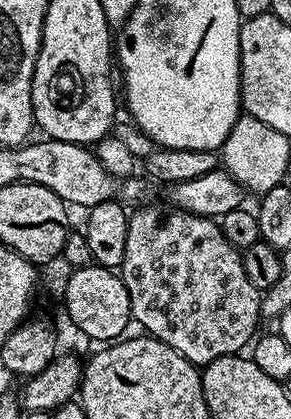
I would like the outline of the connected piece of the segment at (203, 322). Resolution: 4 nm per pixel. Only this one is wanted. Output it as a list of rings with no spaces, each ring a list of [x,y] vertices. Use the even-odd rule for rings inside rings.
[[[142,204],[129,213],[127,251],[119,270],[131,299],[132,320],[136,324],[138,321],[148,336],[167,343],[198,367],[210,365],[220,357],[240,354],[244,350],[241,348],[245,344],[246,348],[258,332],[257,321],[262,320],[263,296],[262,290],[248,281],[242,254],[227,243],[220,224],[214,218],[180,211],[165,214],[149,204]]]

